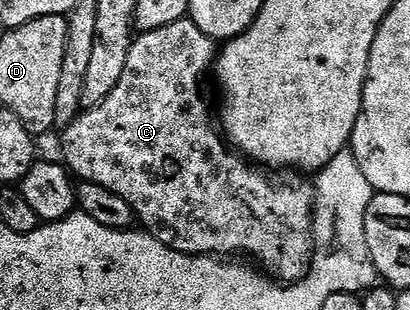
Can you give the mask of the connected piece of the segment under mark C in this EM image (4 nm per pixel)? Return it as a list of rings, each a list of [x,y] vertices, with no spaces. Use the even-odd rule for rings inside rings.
[[[191,17],[174,20],[174,24],[166,24],[166,28],[154,28],[150,32],[140,34],[133,41],[130,48],[130,56],[126,56],[126,72],[122,72],[122,80],[114,87],[114,92],[102,100],[100,106],[92,110],[84,110],[77,114],[69,126],[63,127],[64,134],[64,158],[63,165],[80,182],[93,182],[110,192],[114,196],[122,196],[126,204],[130,204],[133,215],[138,219],[139,225],[143,227],[152,237],[166,244],[172,250],[183,254],[207,254],[209,256],[232,256],[228,254],[249,254],[255,265],[269,278],[280,284],[291,284],[300,282],[308,275],[308,265],[312,262],[312,207],[314,205],[314,190],[311,185],[304,182],[271,182],[261,167],[251,163],[243,154],[237,152],[222,137],[219,129],[212,130],[212,118],[208,115],[208,106],[200,95],[200,77],[213,69],[218,57],[217,43],[198,24],[192,22]]]

